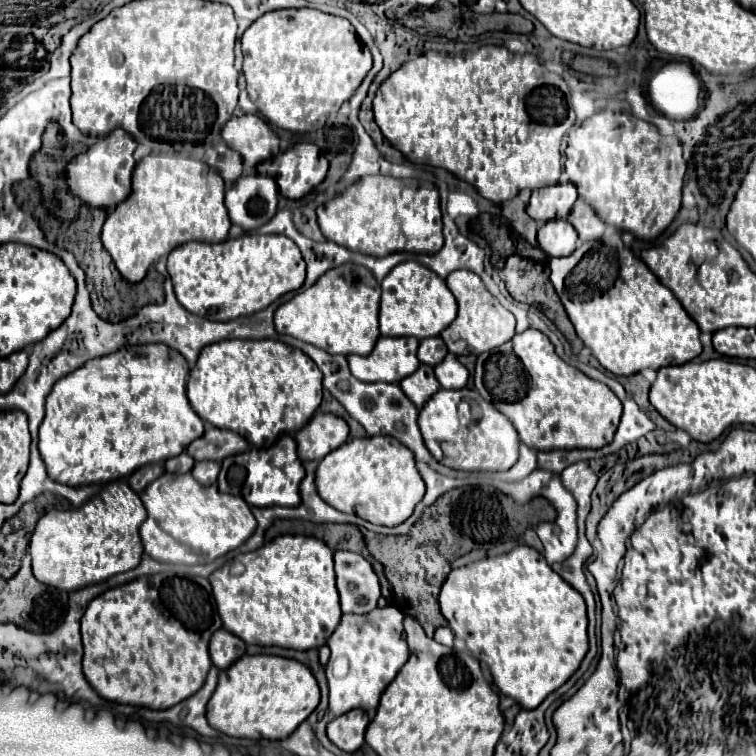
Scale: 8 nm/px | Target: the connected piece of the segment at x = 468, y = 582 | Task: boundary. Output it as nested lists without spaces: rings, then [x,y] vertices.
[[[520,545],[504,555],[486,557],[482,561],[452,569],[440,591],[440,609],[452,633],[458,639],[464,639],[472,655],[488,663],[500,693],[516,699],[524,705],[524,709],[534,709],[552,691],[564,685],[580,667],[580,661],[588,651],[588,619],[584,599],[558,573],[552,571],[542,553],[528,549],[526,545]]]

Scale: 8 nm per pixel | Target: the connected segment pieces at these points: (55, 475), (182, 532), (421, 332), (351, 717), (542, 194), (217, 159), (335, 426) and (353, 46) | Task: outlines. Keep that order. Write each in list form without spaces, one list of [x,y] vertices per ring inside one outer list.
[[[164,343],[126,345],[110,355],[96,357],[80,369],[56,381],[46,397],[46,417],[40,425],[40,455],[52,481],[80,487],[108,483],[128,477],[140,465],[164,463],[186,451],[186,447],[204,433],[204,421],[194,413],[186,397],[188,363]]]
[[[164,473],[140,495],[148,519],[140,527],[144,553],[162,563],[210,563],[238,549],[256,531],[250,505],[236,495],[220,493],[214,485],[200,485],[190,473]]]
[[[416,261],[396,265],[382,281],[380,333],[390,337],[412,335],[416,339],[436,337],[456,319],[456,297],[446,287],[446,281]]]
[[[352,709],[336,717],[328,725],[328,739],[342,751],[356,751],[364,743],[364,731],[368,727],[368,715],[362,709]]]
[[[558,183],[552,187],[542,187],[542,189],[532,191],[526,211],[538,223],[544,223],[550,219],[566,219],[576,197],[578,193],[572,183]]]
[[[220,143],[218,147],[210,147],[206,149],[204,161],[208,165],[212,165],[214,169],[218,169],[218,173],[224,177],[224,181],[230,185],[234,181],[238,181],[242,177],[244,171],[244,161],[240,157],[240,153],[236,153],[234,149],[226,147],[224,143]]]
[[[316,413],[298,433],[298,455],[302,461],[324,459],[330,451],[342,447],[348,441],[350,427],[342,417],[332,413]]]
[[[278,9],[278,11],[270,11],[266,15],[262,15],[260,19],[256,19],[246,31],[244,35],[240,37],[240,43],[242,43],[242,55],[244,55],[244,79],[246,82],[246,91],[249,95],[250,102],[255,105],[255,110],[251,111],[247,104],[239,104],[244,114],[254,113],[267,119],[270,124],[278,125],[280,129],[288,129],[288,131],[294,131],[294,133],[308,133],[308,131],[314,131],[314,129],[320,129],[328,115],[330,113],[336,113],[340,109],[340,105],[344,101],[348,101],[348,95],[352,97],[352,93],[360,87],[360,83],[364,81],[366,73],[372,69],[372,55],[368,51],[368,47],[364,43],[360,43],[356,31],[354,31],[354,25],[348,21],[348,19],[342,19],[342,17],[336,17],[336,15],[328,15],[328,13],[322,13],[322,11],[316,11],[316,9]]]

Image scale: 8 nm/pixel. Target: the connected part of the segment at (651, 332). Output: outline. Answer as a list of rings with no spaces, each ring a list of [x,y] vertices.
[[[620,233],[580,243],[572,255],[550,259],[550,271],[578,337],[610,373],[632,375],[646,367],[682,365],[702,353],[698,325],[648,265],[624,247]]]

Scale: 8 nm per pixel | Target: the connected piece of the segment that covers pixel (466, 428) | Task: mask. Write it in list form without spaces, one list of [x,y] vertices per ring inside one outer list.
[[[440,389],[420,409],[418,425],[426,447],[450,469],[462,471],[508,471],[518,461],[518,433],[500,411],[492,409],[472,389]]]

